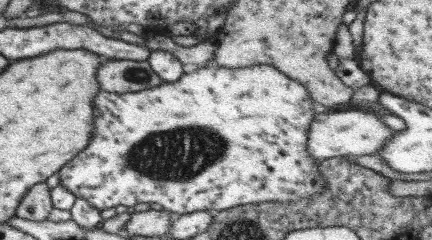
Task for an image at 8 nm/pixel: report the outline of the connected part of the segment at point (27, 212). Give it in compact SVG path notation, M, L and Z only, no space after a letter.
M42 182L32 186L20 200L16 216L26 221L44 222L52 209L51 189L46 182Z

